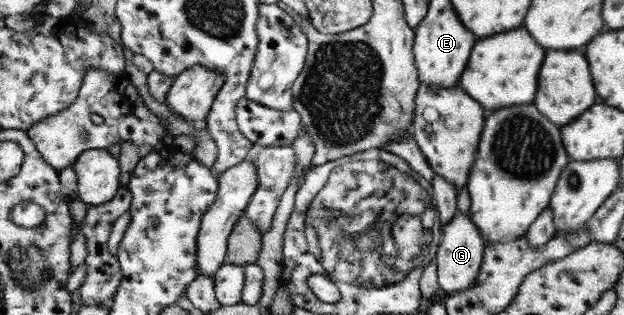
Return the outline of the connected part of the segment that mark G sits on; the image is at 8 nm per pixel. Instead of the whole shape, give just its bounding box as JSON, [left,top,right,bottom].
[436,213,485,295]

